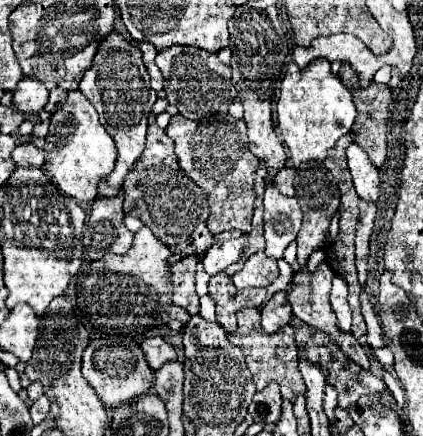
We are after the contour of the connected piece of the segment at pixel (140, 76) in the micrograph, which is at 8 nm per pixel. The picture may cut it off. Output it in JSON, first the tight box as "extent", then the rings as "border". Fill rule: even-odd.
{"extent":[80,33,156,197],"border":[[[120,33],[108,35],[98,47],[92,67],[84,73],[80,81],[80,91],[96,107],[102,125],[118,145],[116,169],[110,173],[108,183],[100,183],[98,187],[98,197],[114,197],[118,195],[132,163],[142,155],[146,147],[148,115],[152,113],[152,105],[156,103],[156,91],[152,91],[150,87],[150,77],[142,63],[140,49],[134,47],[134,43],[130,41],[124,41]]]}

